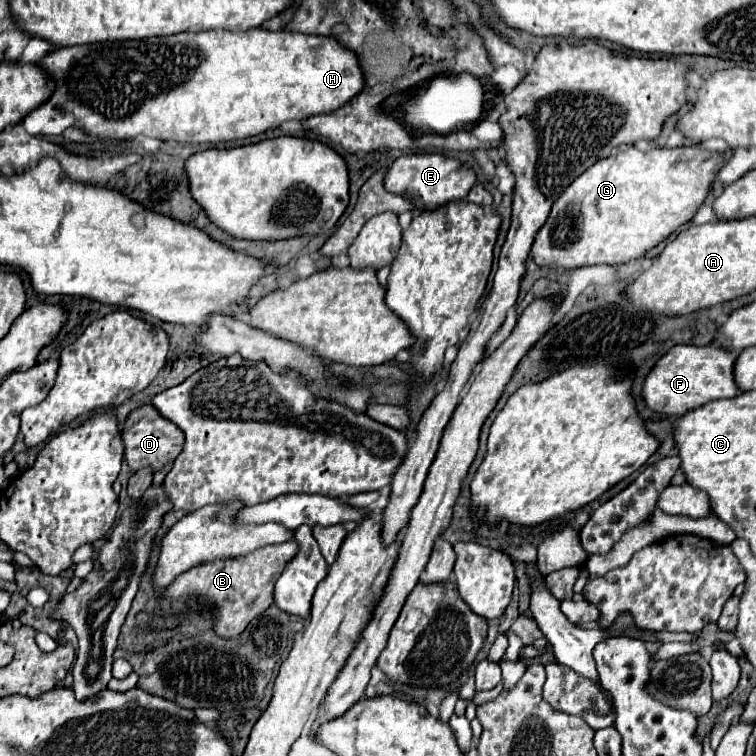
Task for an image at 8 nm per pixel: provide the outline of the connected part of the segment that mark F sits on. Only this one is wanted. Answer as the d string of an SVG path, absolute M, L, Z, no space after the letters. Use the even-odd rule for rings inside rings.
M674 345L664 357L650 369L642 383L642 399L648 409L664 415L680 415L688 409L700 407L708 401L728 399L740 393L734 383L734 361L738 353L722 347L696 347L696 345Z

